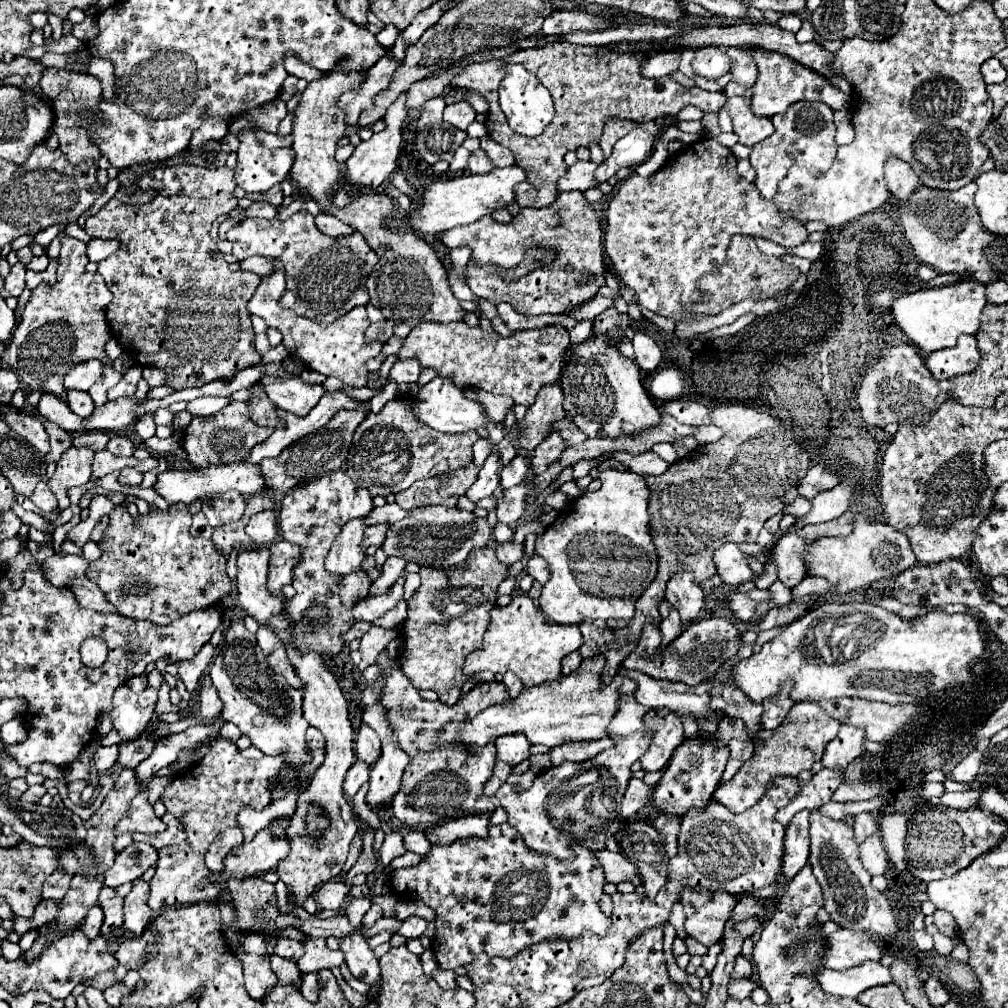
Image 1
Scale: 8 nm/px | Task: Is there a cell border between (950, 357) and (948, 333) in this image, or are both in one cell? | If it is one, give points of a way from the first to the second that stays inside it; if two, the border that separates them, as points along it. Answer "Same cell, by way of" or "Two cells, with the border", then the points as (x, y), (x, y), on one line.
Two cells, with the border (924, 357), (945, 348), (955, 347), (959, 336), (963, 334), (975, 335)

